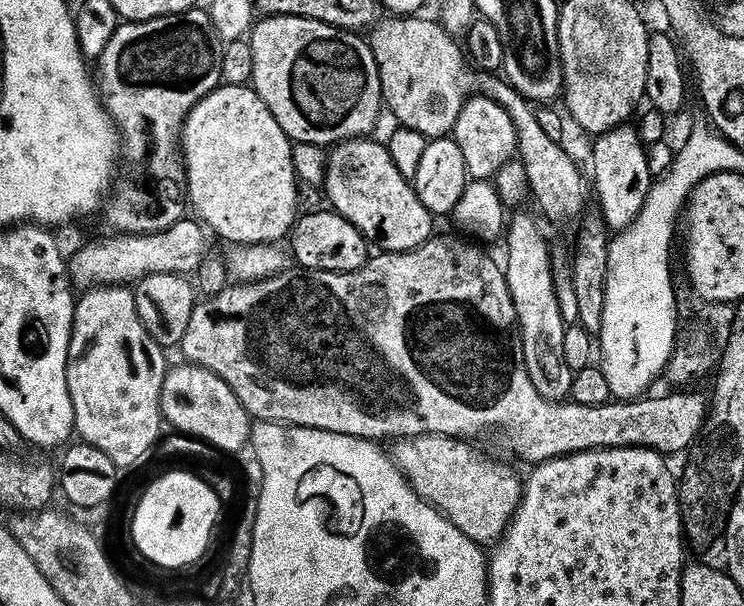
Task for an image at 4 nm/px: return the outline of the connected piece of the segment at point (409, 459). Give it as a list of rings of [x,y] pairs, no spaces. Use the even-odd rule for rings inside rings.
[[[408,436],[405,440],[395,441],[391,445],[392,463],[400,469],[400,473],[408,479],[408,484],[433,508],[443,512],[445,518],[453,524],[466,538],[470,538],[481,546],[491,545],[499,541],[508,529],[508,523],[520,504],[522,480],[516,477],[512,468],[499,464],[496,460],[487,460],[480,452],[472,449],[471,443],[454,440],[451,436]]]

